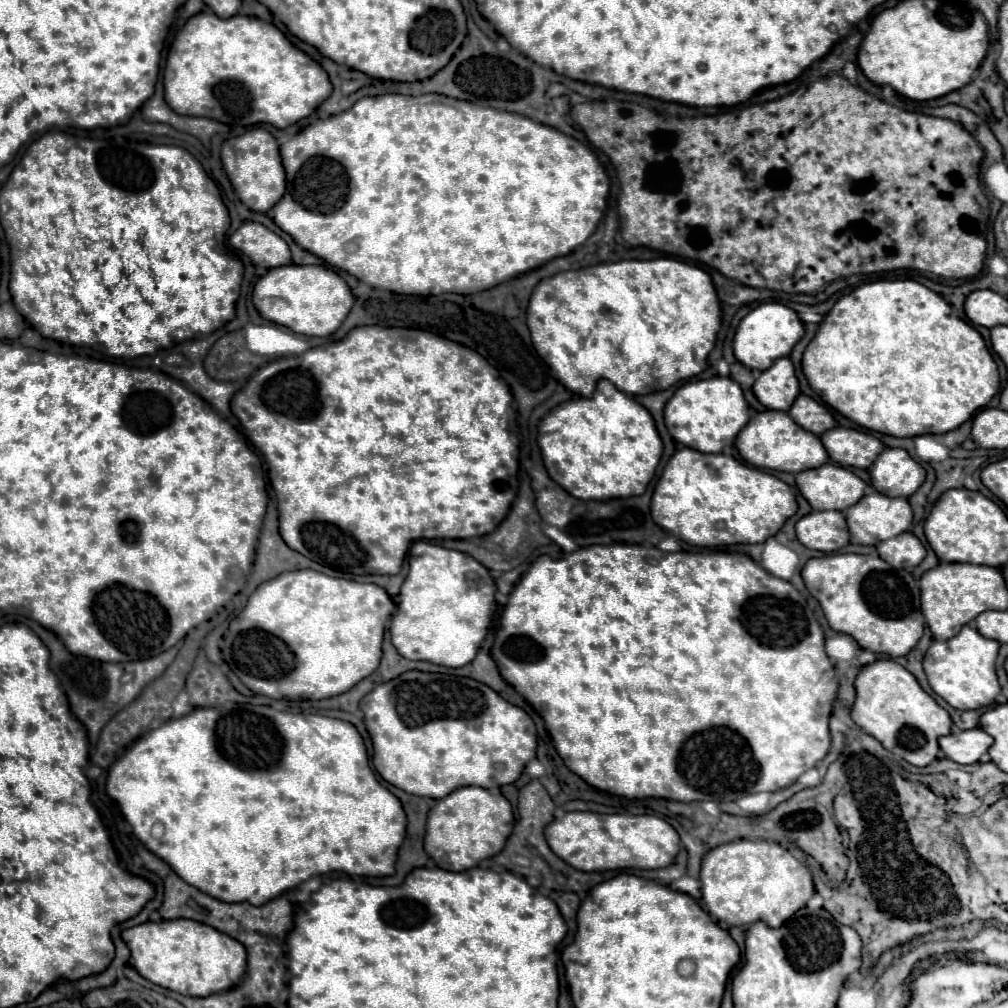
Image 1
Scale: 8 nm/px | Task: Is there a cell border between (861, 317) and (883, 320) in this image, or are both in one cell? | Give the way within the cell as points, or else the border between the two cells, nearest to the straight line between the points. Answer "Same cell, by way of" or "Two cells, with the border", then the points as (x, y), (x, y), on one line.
Same cell, by way of (867, 319), (873, 323)

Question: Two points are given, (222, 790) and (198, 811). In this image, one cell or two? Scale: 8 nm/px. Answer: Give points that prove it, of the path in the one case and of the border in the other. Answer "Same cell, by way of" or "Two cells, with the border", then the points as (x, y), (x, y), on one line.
Same cell, by way of (214, 807)

